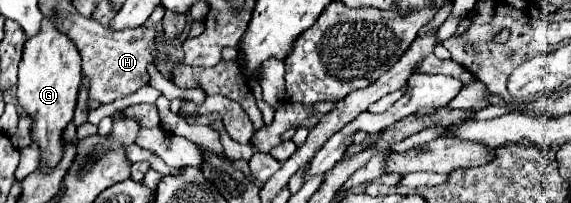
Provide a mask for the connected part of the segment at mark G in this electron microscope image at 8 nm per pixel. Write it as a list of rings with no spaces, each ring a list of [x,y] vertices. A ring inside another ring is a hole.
[[[52,19],[42,21],[42,29],[36,37],[28,39],[24,45],[24,55],[20,61],[18,71],[18,83],[16,83],[16,99],[18,105],[26,111],[28,117],[32,117],[34,125],[30,129],[32,143],[38,145],[40,151],[40,171],[50,173],[62,159],[64,153],[64,139],[62,133],[66,125],[74,117],[74,107],[80,91],[80,53],[70,37],[52,25]]]

